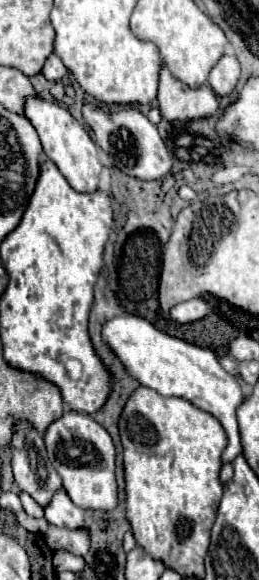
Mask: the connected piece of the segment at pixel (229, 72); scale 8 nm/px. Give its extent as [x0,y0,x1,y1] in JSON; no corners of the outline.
[209,55,239,97]

